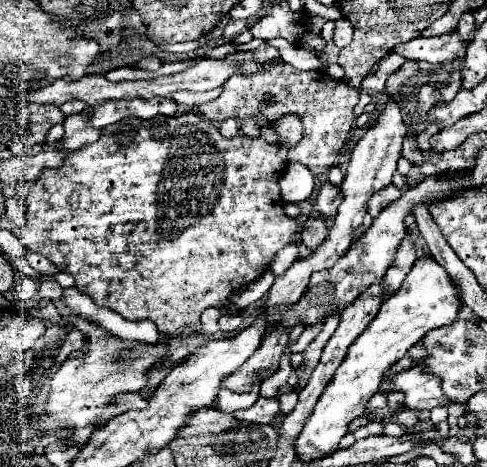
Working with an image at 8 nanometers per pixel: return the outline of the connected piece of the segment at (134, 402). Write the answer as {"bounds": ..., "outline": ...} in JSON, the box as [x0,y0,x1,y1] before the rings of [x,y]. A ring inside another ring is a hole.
{"bounds":[115,393,148,412],"outline":[[[139,393],[120,394],[115,398],[115,403],[124,412],[132,408],[144,409],[147,407],[148,403],[148,400],[142,397]]]}

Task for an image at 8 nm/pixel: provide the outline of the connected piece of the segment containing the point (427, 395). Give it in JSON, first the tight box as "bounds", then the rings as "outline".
{"bounds":[391,365,449,411],"outline":[[[421,365],[395,375],[391,381],[397,391],[405,393],[405,407],[409,409],[431,411],[437,405],[449,405],[449,399],[445,399],[445,393],[441,391],[441,379],[437,379],[437,375],[429,375]]]}

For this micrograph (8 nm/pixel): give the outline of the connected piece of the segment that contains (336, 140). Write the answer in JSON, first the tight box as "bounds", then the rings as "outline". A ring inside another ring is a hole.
{"bounds":[197,57,359,175],"outline":[[[275,57],[271,65],[253,75],[231,75],[221,95],[215,101],[203,103],[197,111],[211,121],[225,121],[229,117],[265,117],[269,123],[281,119],[281,115],[297,115],[303,123],[303,139],[289,149],[289,161],[305,165],[313,175],[327,173],[335,165],[341,147],[347,143],[349,131],[355,127],[353,109],[359,103],[357,89],[343,81],[331,79],[325,71],[297,71]]]}

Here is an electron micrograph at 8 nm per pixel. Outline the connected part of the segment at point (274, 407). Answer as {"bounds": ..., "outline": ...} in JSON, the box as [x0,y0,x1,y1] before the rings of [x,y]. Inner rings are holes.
{"bounds":[235,395,279,423],"outline":[[[259,395],[255,405],[251,405],[249,409],[235,413],[239,421],[247,423],[273,423],[277,415],[279,415],[279,401],[275,397],[263,397],[263,395]]]}

